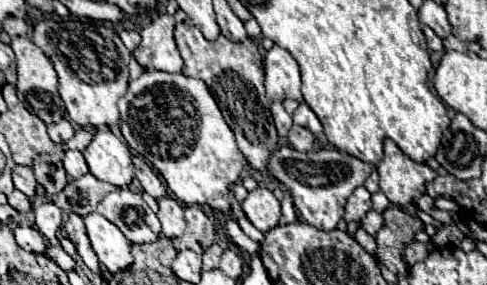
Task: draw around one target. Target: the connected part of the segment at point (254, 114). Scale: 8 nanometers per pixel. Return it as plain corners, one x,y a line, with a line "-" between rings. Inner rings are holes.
190,19
176,25
174,39
184,59
182,73
188,77
200,77
208,85
226,123
236,135
238,149
246,155
248,163
254,169
264,171
270,153
278,147
278,133
270,115
270,99
264,91
264,67
258,47
250,39
236,43
222,33
218,35
218,39
206,41
202,31

